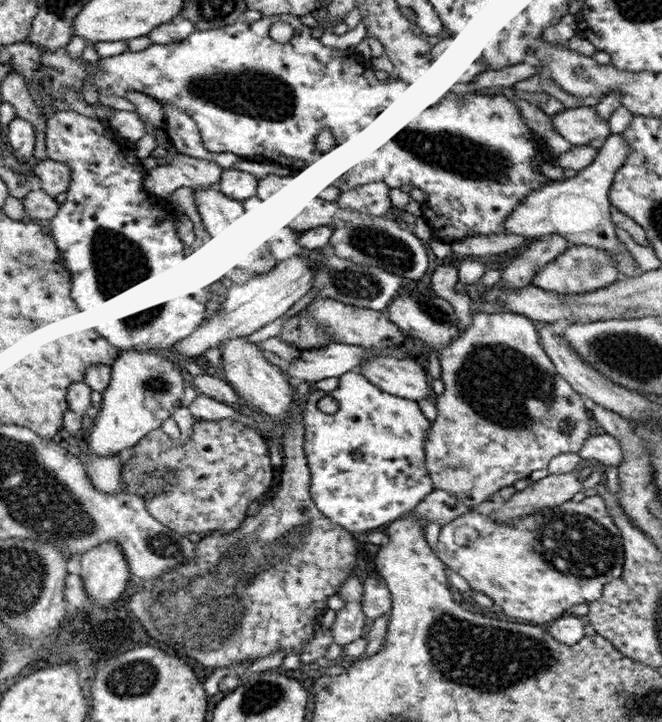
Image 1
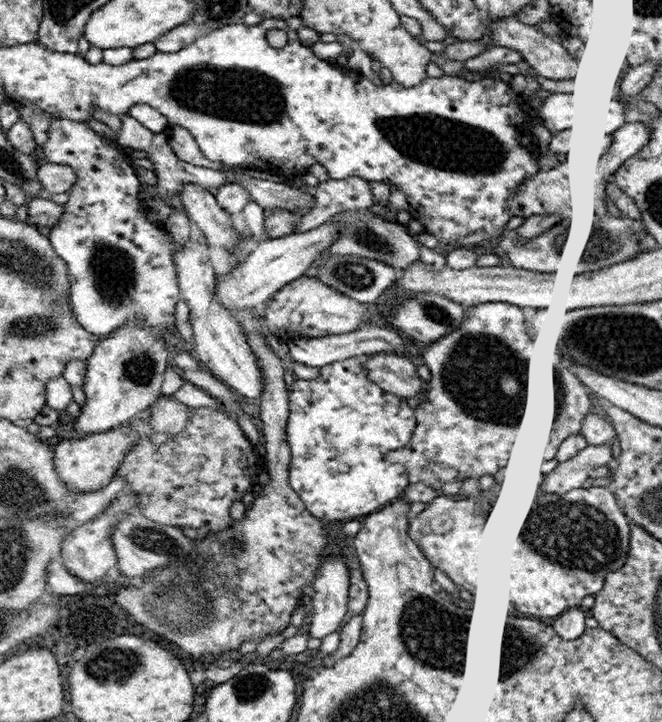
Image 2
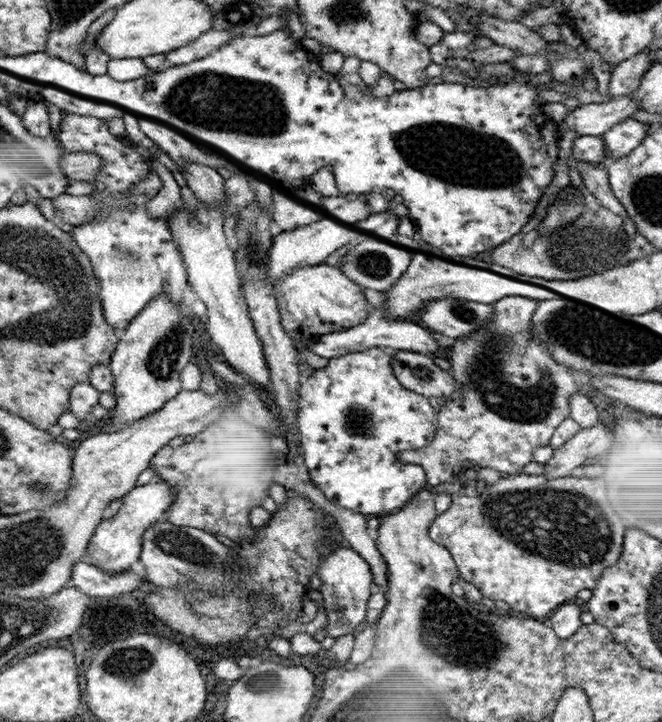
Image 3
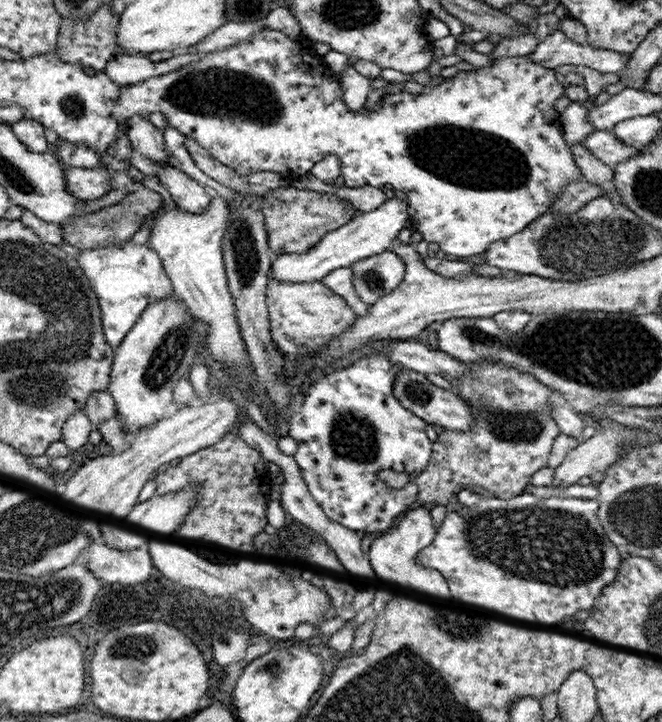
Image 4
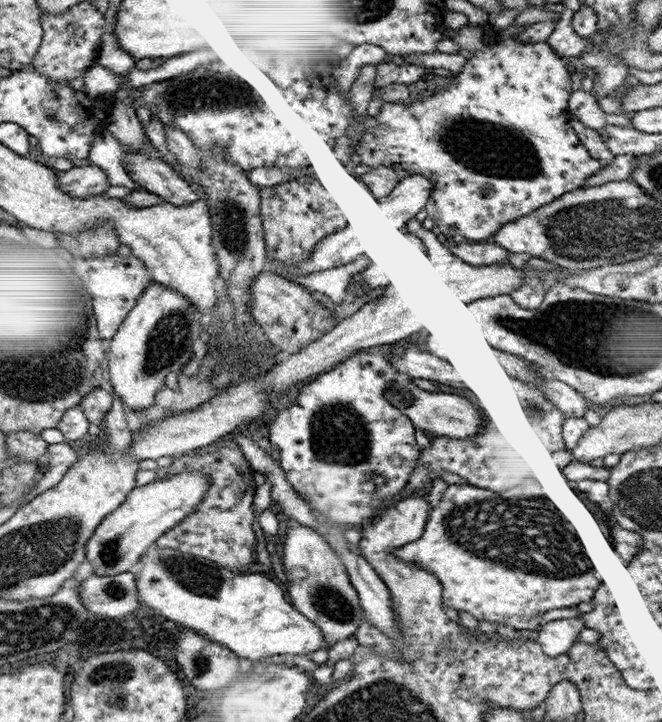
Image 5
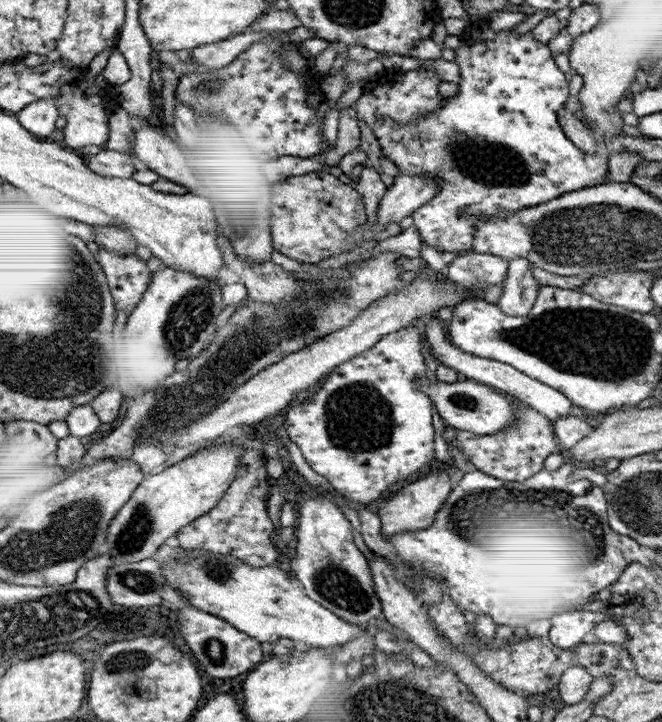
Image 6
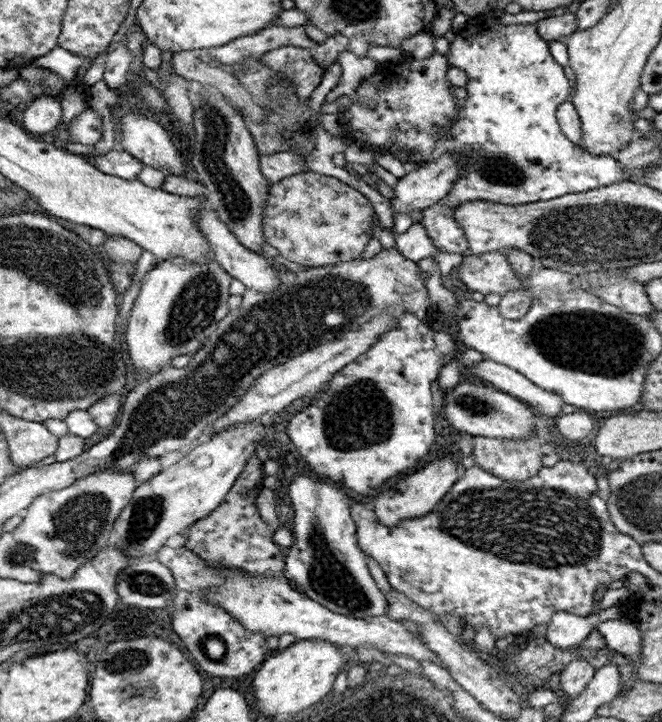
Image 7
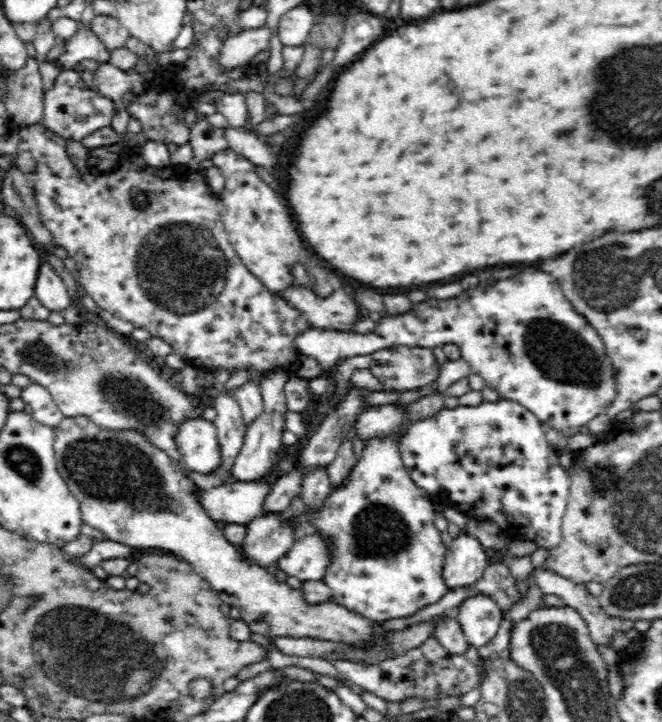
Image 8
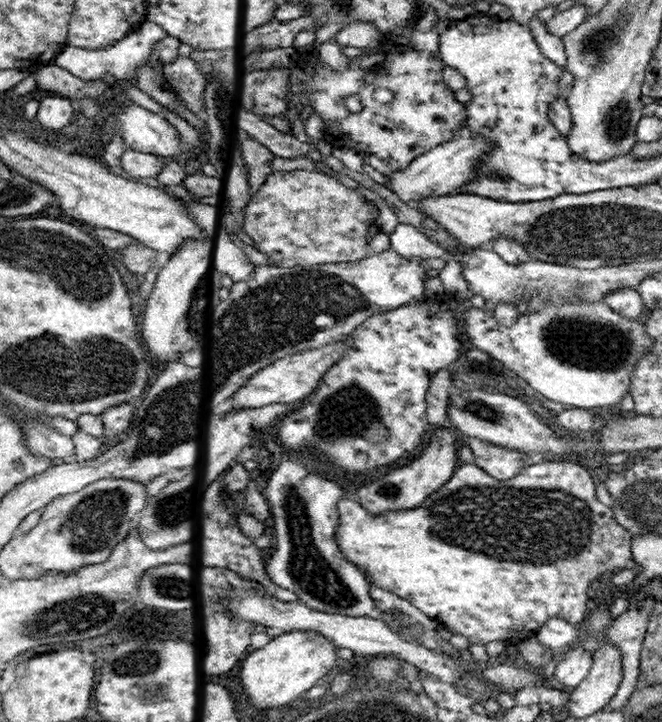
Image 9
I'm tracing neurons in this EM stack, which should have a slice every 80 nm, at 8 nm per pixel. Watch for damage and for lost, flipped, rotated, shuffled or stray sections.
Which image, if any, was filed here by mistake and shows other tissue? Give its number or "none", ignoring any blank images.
8

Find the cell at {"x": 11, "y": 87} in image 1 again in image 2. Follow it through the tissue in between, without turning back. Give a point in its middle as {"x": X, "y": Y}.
{"x": 39, "y": 122}

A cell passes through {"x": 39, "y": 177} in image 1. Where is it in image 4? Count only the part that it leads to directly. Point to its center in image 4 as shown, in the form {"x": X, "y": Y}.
{"x": 90, "y": 184}

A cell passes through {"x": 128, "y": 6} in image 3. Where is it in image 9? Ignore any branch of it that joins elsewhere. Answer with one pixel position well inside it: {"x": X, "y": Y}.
{"x": 215, "y": 5}

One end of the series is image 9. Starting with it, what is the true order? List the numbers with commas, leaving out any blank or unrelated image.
9, 7, 6, 5, 4, 3, 2, 1

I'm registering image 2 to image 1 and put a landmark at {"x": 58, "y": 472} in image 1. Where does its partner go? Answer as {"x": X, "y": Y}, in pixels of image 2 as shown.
{"x": 31, "y": 460}

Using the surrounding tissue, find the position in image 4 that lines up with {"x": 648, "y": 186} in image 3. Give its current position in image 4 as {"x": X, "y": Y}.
{"x": 649, "y": 184}

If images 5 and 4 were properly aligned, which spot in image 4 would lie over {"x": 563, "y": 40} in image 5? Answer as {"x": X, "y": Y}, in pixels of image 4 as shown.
{"x": 556, "y": 47}

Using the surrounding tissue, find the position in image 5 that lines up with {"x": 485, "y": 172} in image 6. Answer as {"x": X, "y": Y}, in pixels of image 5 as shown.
{"x": 496, "y": 165}

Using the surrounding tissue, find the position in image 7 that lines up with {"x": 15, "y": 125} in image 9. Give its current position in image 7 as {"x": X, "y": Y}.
{"x": 6, "y": 124}

